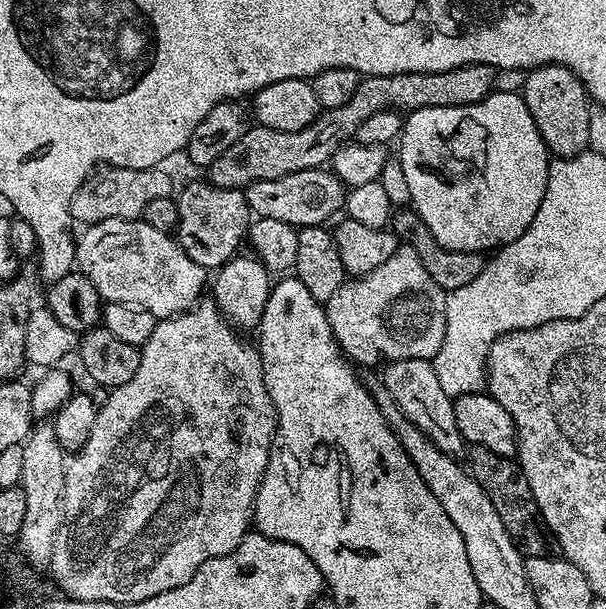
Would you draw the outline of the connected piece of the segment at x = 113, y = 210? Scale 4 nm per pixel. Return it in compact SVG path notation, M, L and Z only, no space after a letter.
M110 167L93 170L80 186L78 193L70 201L70 213L77 224L87 225L107 219L139 219L146 205L158 197L172 195L172 179L160 167L150 169L130 169L129 167Z

